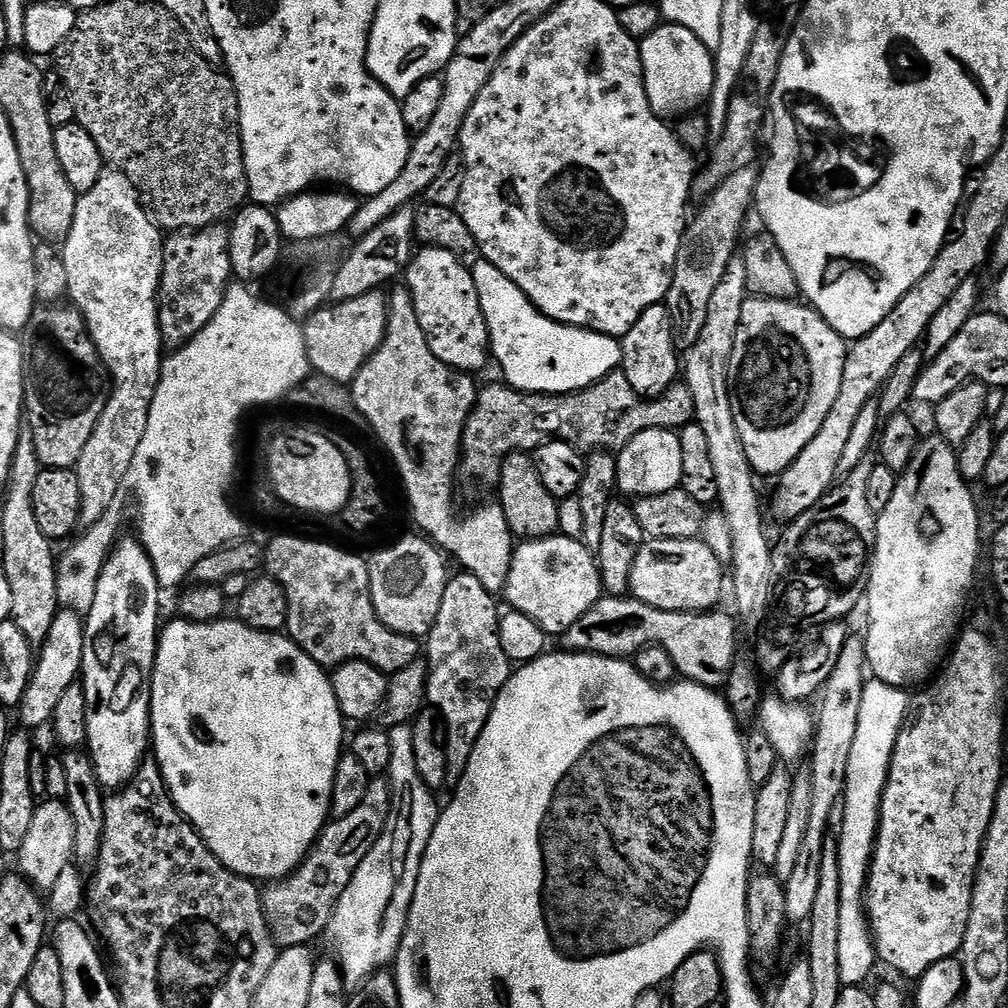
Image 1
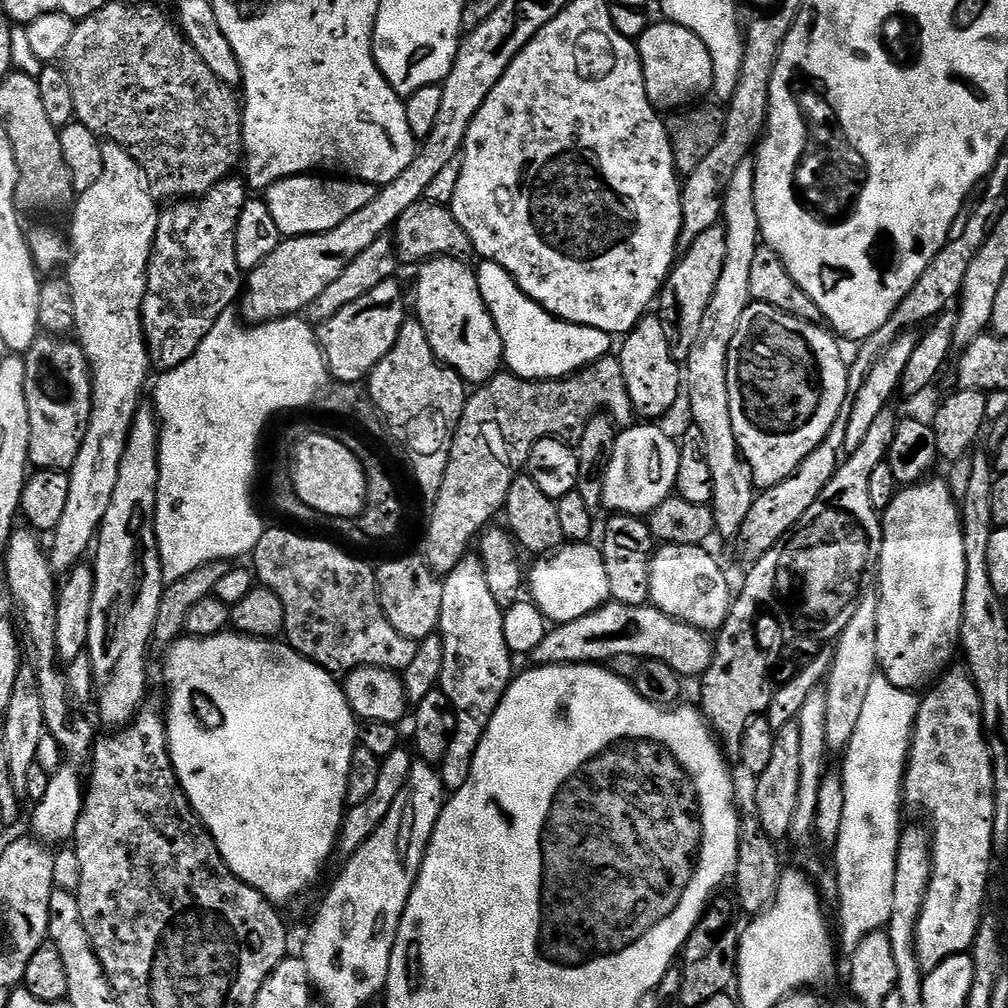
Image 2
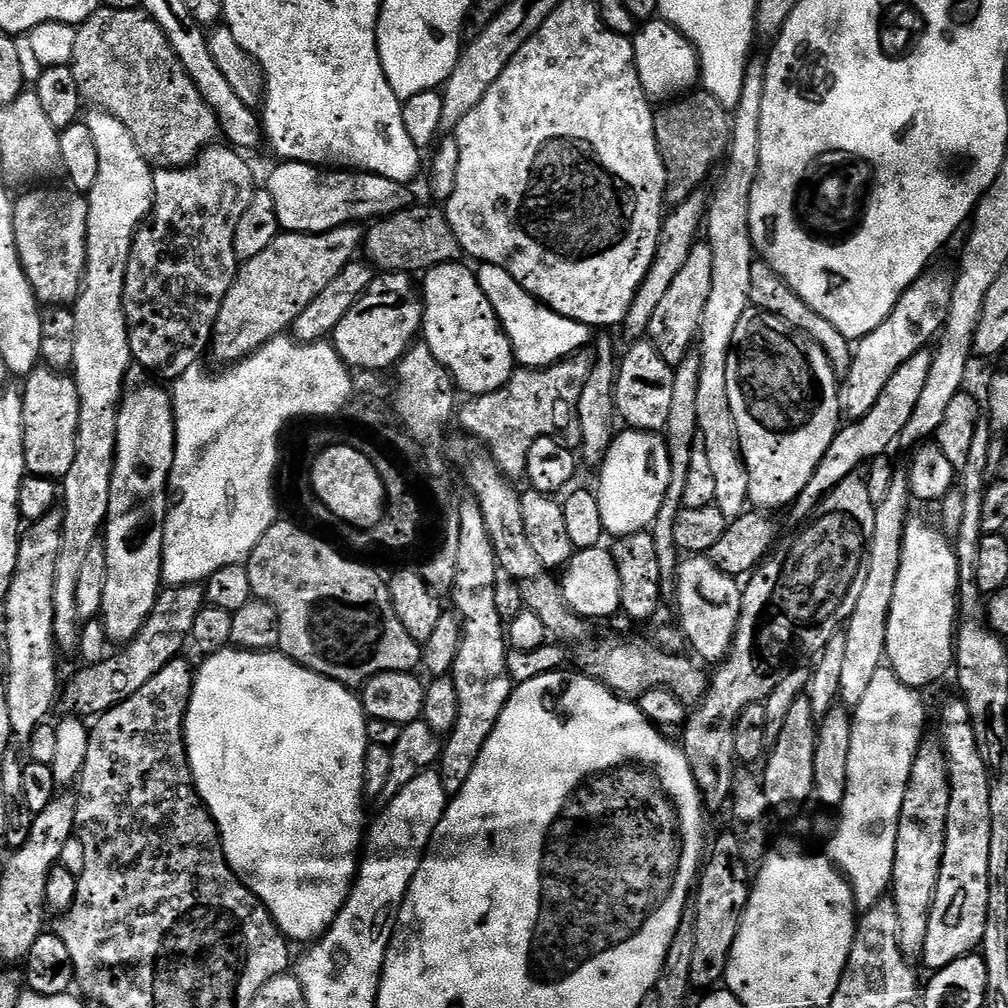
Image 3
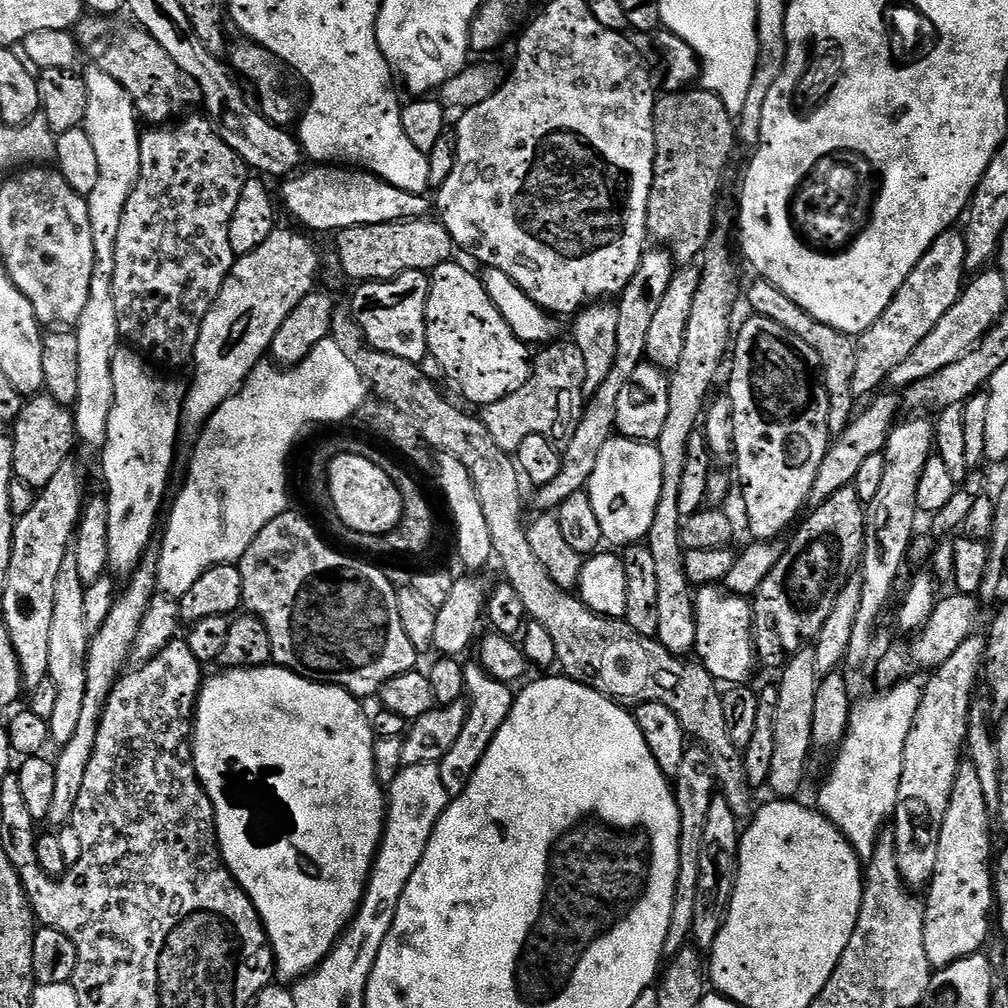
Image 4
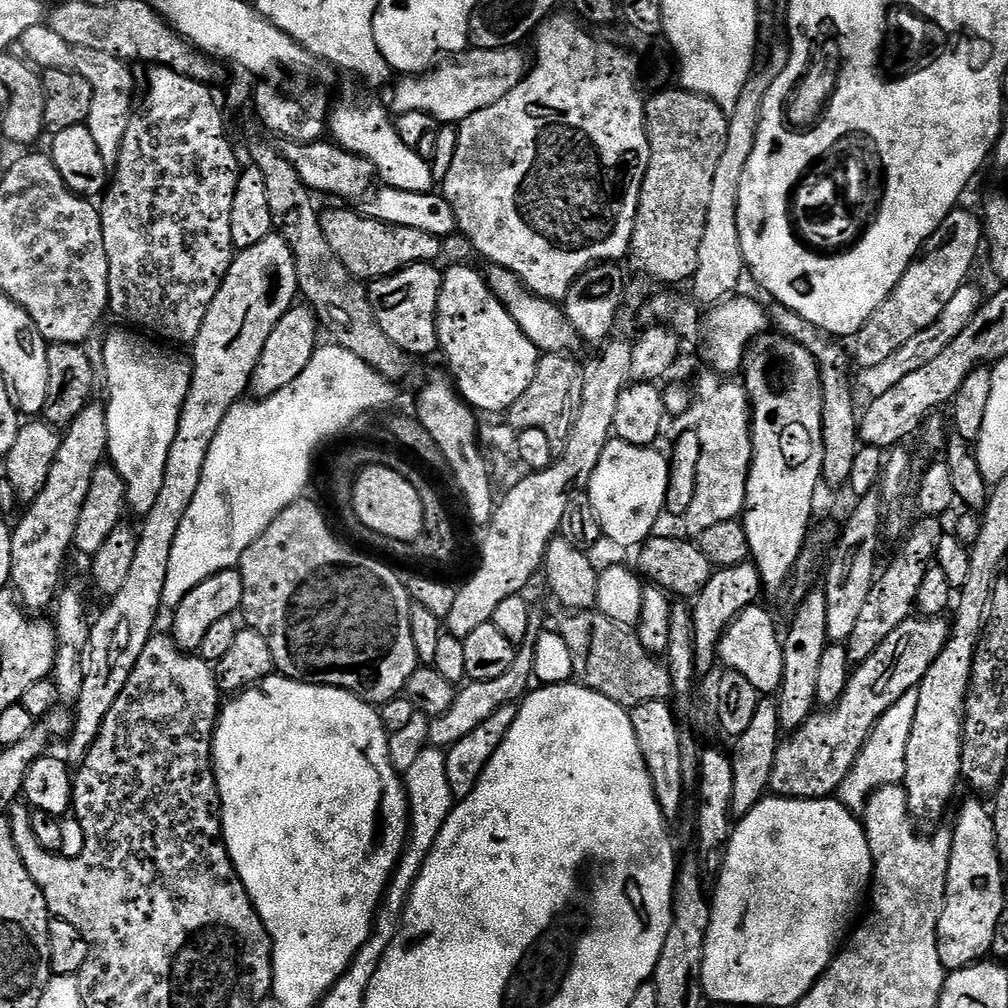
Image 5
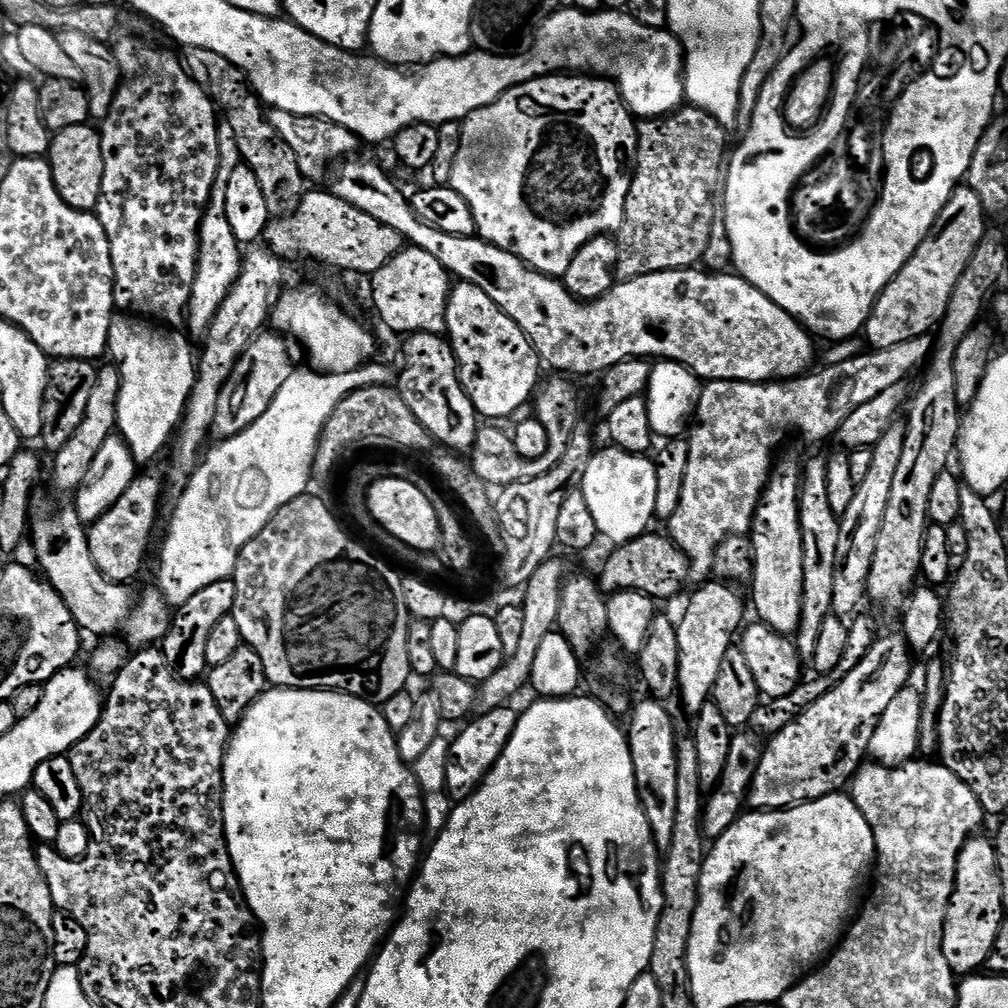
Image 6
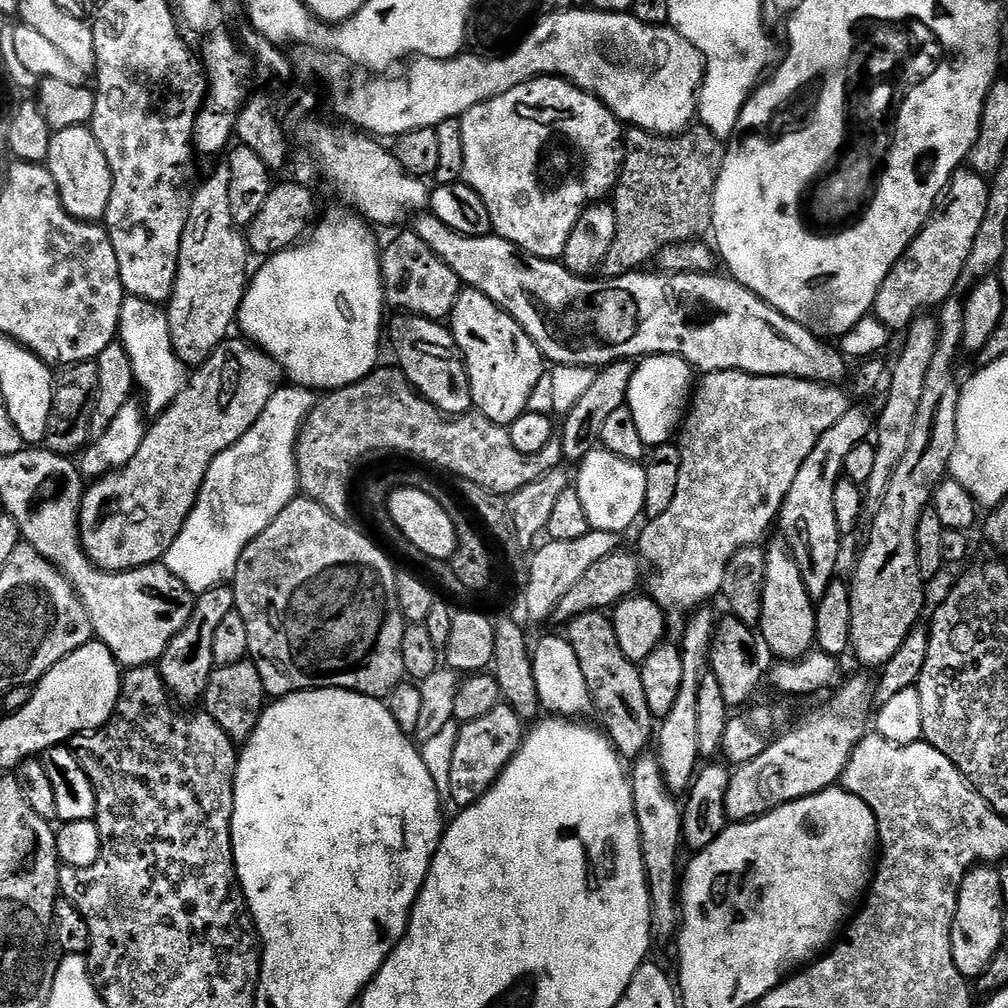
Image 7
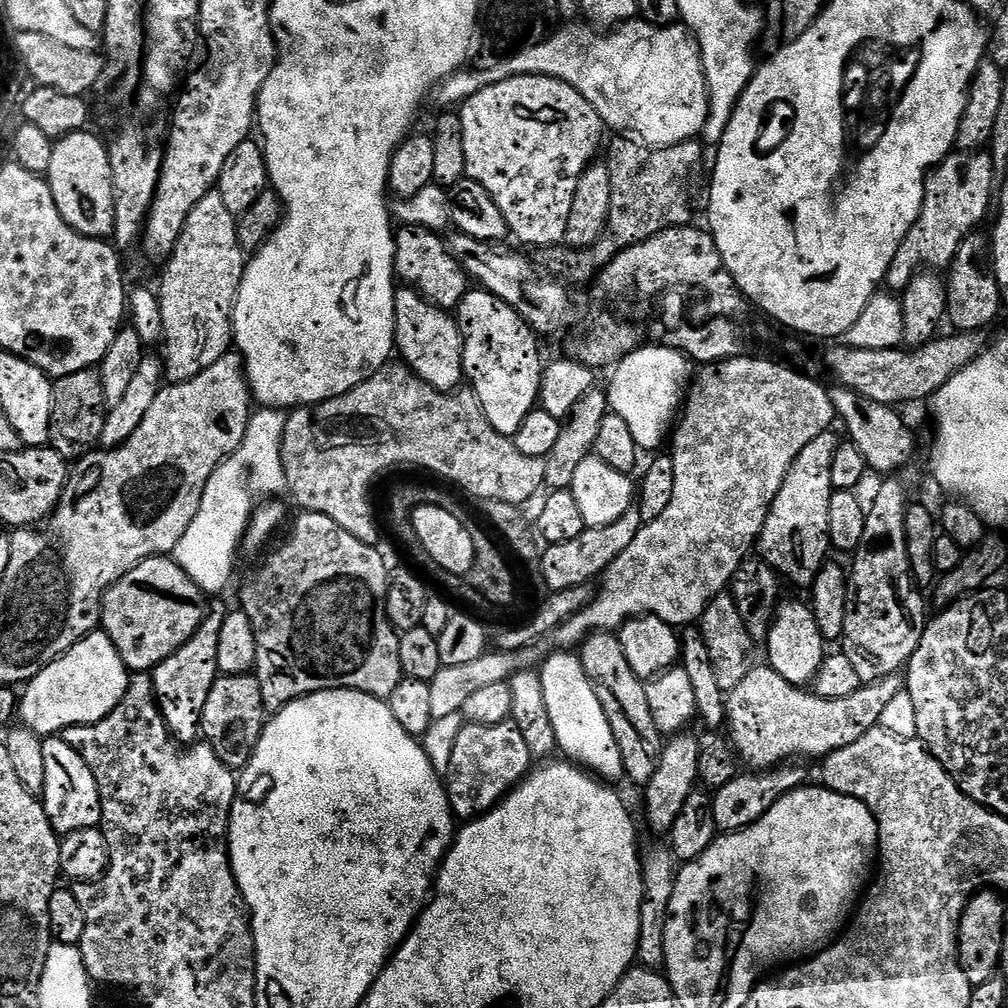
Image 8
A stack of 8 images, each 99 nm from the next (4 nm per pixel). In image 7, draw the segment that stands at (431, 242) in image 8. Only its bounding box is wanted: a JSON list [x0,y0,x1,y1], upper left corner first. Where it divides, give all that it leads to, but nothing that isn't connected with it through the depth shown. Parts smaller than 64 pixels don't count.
[380,230,462,321]

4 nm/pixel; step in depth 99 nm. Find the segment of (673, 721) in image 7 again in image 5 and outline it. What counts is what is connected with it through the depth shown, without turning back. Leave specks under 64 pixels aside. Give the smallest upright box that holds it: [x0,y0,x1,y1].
[691,562,762,674]

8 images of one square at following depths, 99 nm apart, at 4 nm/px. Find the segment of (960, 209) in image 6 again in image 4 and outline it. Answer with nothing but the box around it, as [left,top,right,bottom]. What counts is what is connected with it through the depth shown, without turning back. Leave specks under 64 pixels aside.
[854,230,966,398]

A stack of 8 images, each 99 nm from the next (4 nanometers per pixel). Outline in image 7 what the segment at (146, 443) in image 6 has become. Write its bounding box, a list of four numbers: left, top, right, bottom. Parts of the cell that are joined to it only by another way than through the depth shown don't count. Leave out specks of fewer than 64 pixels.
[118,295,186,418]

